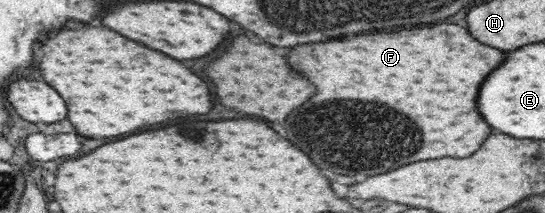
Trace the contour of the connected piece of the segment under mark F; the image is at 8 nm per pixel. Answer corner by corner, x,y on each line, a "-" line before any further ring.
454,25
298,45
286,55
288,65
316,85
316,95
312,95
308,103
302,103
300,109
292,111
286,123
272,121
270,127
280,137
300,147
320,169
330,169
338,175
362,175
364,179
414,161
468,157
478,151
486,135
492,133
488,123
478,115
476,101
472,99
484,77
502,63
504,55
504,51
472,39
468,29

